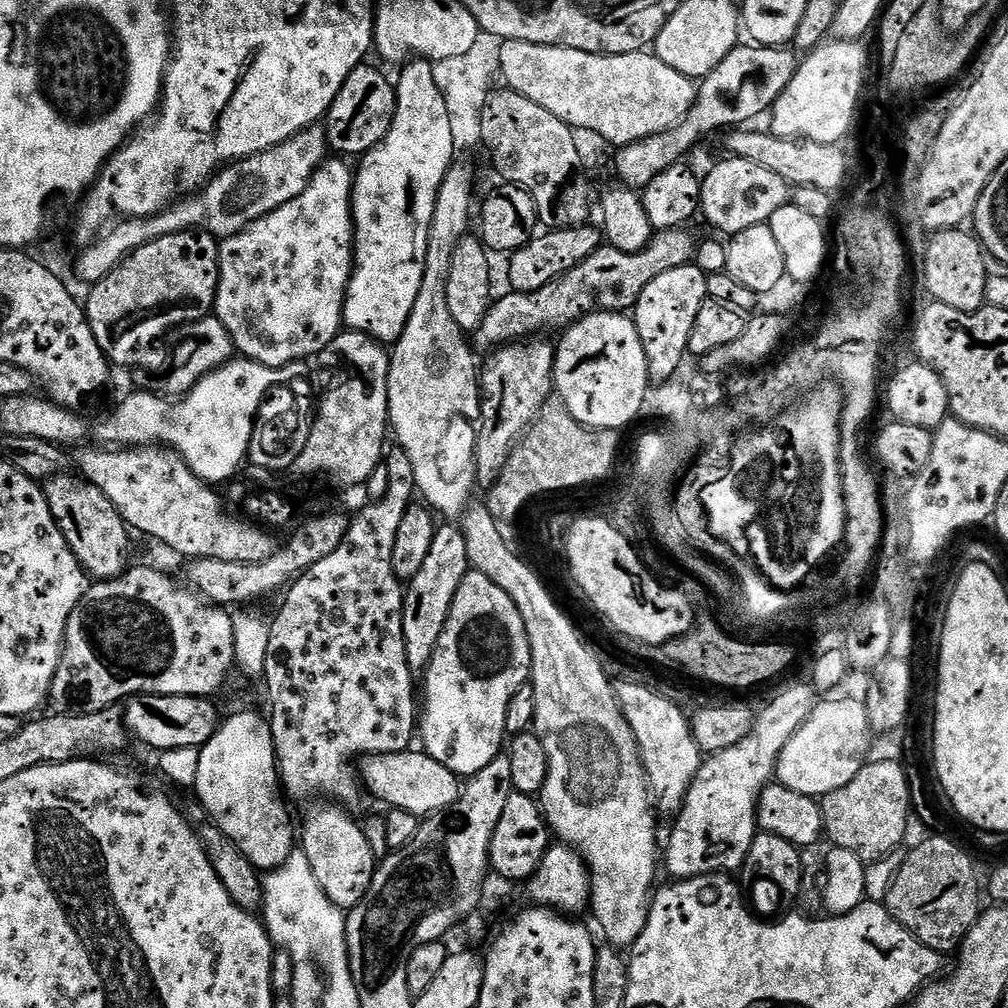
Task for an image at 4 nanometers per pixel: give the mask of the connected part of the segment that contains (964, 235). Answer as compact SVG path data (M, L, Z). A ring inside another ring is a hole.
M946 228L931 233L928 253L924 256L924 284L931 299L937 304L945 304L954 310L976 312L985 307L987 282L989 280L986 249L971 231L960 228Z

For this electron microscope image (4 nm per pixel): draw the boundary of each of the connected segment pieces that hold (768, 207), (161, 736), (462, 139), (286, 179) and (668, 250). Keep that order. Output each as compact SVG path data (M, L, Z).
M724 158L703 177L700 186L700 212L728 238L740 231L759 224L768 224L771 215L779 207L789 203L790 184L765 166L758 166L749 160Z
M137 696L127 701L123 709L124 722L129 733L144 744L158 748L161 753L176 748L204 747L222 723L211 699L202 696Z
M482 32L478 36L478 42L474 44L472 50L466 55L458 58L446 58L435 61L433 65L434 82L438 86L439 92L446 102L447 112L450 114L450 130L452 144L455 149L466 150L480 144L482 139L481 132L481 113L490 95L490 88L480 84L474 79L478 68L488 68L490 75L497 77L500 69L500 50L502 50L503 40L498 35L490 35Z
M313 126L302 129L297 136L291 136L270 150L260 152L260 160L249 156L221 167L202 192L208 197L208 220L212 220L212 226L207 231L216 228L212 233L215 237L219 232L229 232L234 236L242 232L247 224L298 198L298 194L302 194L311 182L316 169L324 163L328 151L325 129Z
M673 230L657 233L642 252L622 253L612 245L601 246L578 267L571 268L554 282L534 292L508 292L490 306L479 328L473 333L472 344L477 350L488 350L524 340L545 326L567 326L597 308L624 312L633 309L637 298L658 275L676 266L689 263L695 255L694 240L685 231Z

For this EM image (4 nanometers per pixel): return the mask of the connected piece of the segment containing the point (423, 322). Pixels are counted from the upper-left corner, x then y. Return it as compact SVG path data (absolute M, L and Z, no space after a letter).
M457 159L453 161L447 174L444 176L443 184L440 187L436 195L434 216L431 219L430 234L427 238L427 258L426 258L426 270L423 274L422 288L418 292L418 299L414 304L414 309L411 310L411 316L407 320L407 325L403 330L403 334L396 341L393 350L390 354L390 366L389 374L387 375L387 400L388 400L388 418L389 423L392 425L393 431L396 430L398 436L397 443L399 447L403 448L407 452L407 457L410 458L412 469L415 472L415 482L419 495L423 495L424 501L435 513L436 511L444 514L446 519L454 520L450 518L460 517L466 510L470 502L470 494L474 486L474 480L476 478L476 462L474 460L474 452L478 449L478 430L474 421L470 420L469 416L477 417L480 412L479 404L481 403L481 387L478 381L478 366L476 370L476 362L474 360L475 353L469 346L469 343L464 340L464 332L460 329L457 322L454 320L450 308L447 304L447 284L449 280L449 274L451 270L451 258L453 258L453 252L455 246L459 240L467 233L468 222L470 220L470 212L472 210L472 194L474 192L474 182L476 180L476 170L468 162Z

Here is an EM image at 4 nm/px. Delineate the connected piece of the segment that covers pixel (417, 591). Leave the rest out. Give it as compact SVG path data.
M446 525L448 526L439 527L435 531L428 555L405 591L404 640L407 642L408 664L416 672L421 671L431 660L445 622L448 621L454 594L457 593L462 578L470 570L462 533L457 527Z

